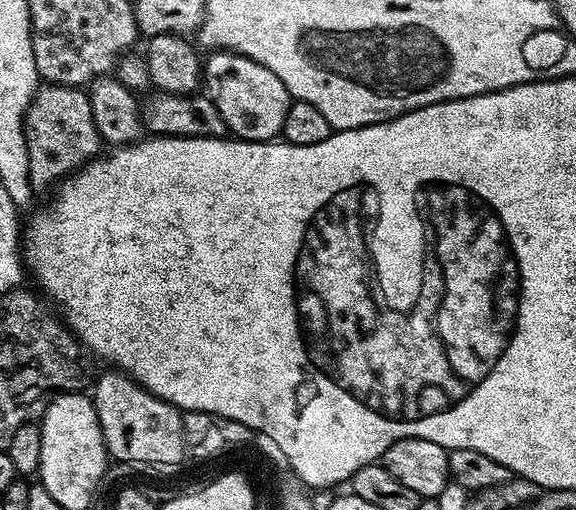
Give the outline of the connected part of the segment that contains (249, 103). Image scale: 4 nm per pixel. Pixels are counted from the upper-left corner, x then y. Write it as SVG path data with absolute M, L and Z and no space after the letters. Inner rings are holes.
M214 52L211 55L211 58L207 57L204 62L204 94L212 100L216 112L220 112L227 131L235 139L244 142L275 141L284 128L284 116L288 116L292 101L288 88L280 84L276 72L268 72L268 68L264 68L264 64L256 64L256 60L245 58L237 52Z

